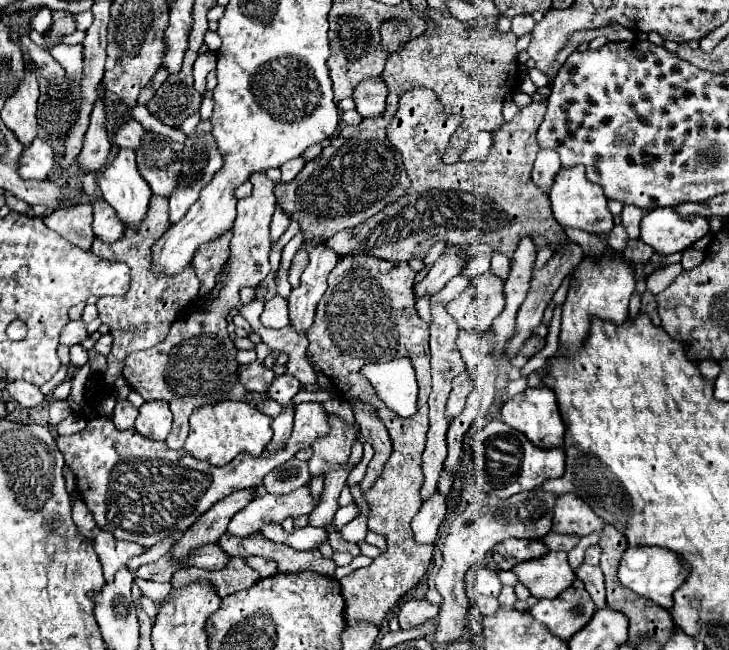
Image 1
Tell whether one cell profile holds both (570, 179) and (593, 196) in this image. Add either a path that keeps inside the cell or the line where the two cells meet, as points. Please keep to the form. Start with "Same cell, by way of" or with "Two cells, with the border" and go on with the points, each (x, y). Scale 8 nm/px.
Same cell, by way of (581, 186)

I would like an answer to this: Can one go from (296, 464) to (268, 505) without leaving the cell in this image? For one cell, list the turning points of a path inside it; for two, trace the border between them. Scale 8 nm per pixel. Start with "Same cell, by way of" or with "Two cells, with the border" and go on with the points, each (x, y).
Two cells, with the border (267, 494), (277, 496), (288, 495), (289, 492), (295, 491), (300, 487), (308, 485)

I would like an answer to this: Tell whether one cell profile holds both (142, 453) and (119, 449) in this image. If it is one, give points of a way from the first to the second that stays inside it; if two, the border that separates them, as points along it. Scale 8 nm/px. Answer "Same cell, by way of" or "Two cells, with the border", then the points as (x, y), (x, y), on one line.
Same cell, by way of (130, 452)

